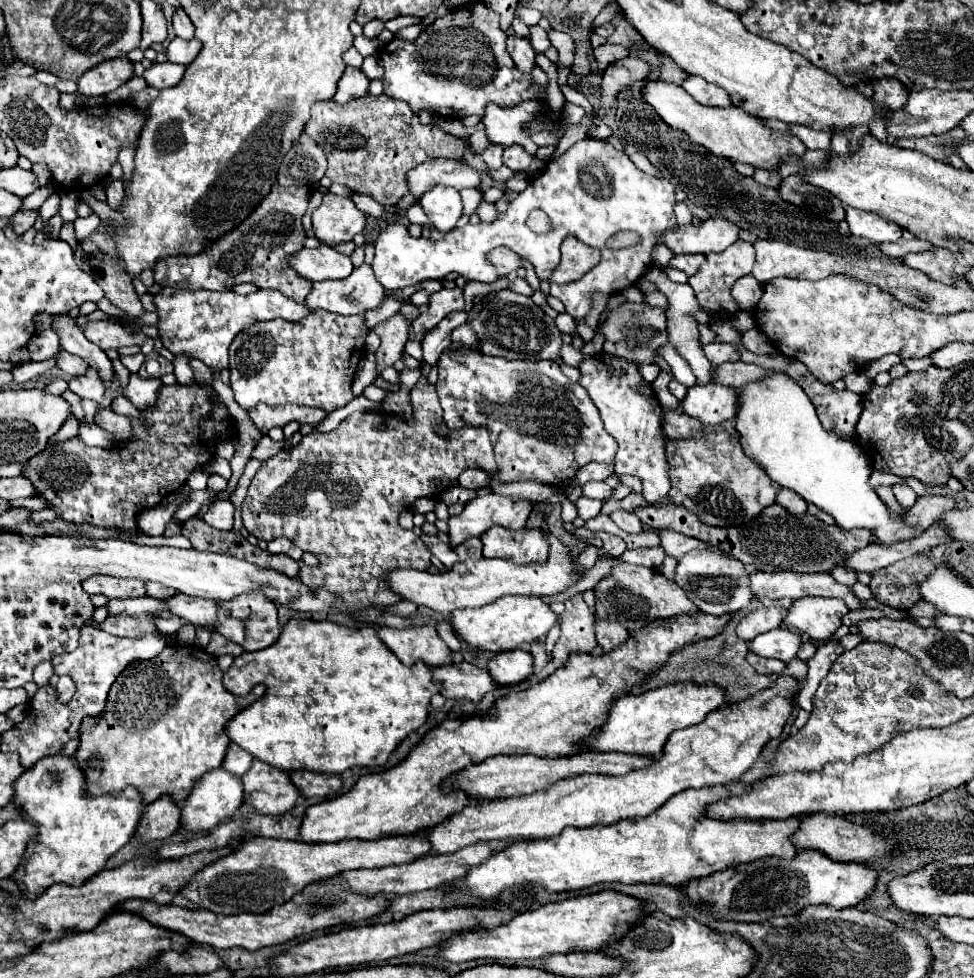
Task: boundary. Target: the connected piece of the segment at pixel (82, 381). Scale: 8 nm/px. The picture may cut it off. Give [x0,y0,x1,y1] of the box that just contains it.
[69,370,105,402]

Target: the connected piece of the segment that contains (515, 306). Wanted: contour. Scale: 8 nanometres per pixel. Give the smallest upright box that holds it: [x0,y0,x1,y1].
[467,288,563,364]

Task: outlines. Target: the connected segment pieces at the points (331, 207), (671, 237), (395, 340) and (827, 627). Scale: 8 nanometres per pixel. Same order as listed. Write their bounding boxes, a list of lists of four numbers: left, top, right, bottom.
[[313,192,365,246],[663,218,739,254],[375,312,411,370],[785,598,849,640]]

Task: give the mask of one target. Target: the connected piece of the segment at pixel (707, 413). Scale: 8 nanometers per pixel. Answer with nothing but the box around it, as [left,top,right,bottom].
[681,382,741,426]

